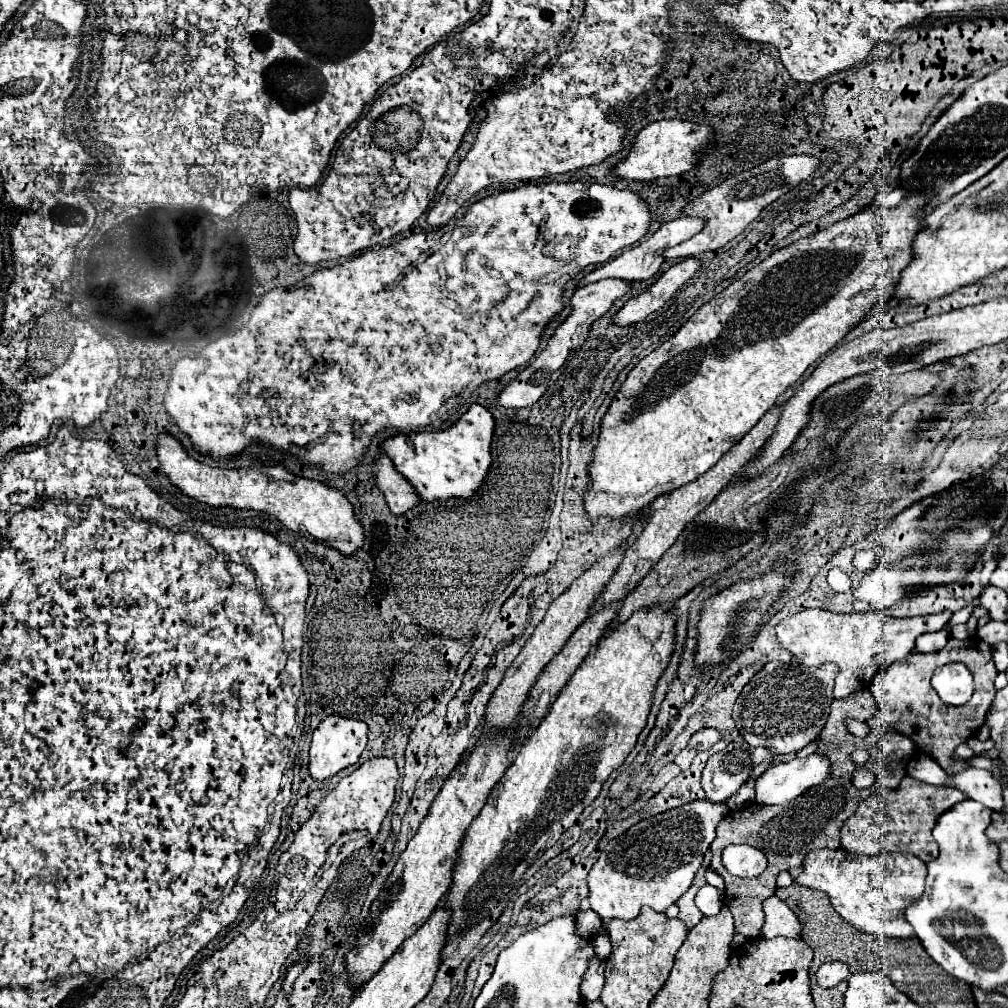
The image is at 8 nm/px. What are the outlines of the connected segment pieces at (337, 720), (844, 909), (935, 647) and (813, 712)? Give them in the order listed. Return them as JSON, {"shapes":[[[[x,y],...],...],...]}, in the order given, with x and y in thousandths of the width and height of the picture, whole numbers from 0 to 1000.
{"shapes":[[[[326,709],[322,711],[316,721],[311,725],[311,735],[307,743],[307,767],[311,773],[320,775],[324,771],[334,769],[338,763],[348,761],[354,757],[358,745],[364,739],[364,719],[354,713],[338,711],[338,709]]],[[[838,842],[805,844],[797,854],[797,866],[789,872],[799,880],[813,882],[822,888],[826,902],[858,926],[886,926],[886,930],[902,932],[906,922],[898,912],[898,898],[912,894],[918,882],[918,856],[902,846],[872,846],[856,850]]],[[[934,624],[934,626],[928,626],[928,628],[918,628],[916,632],[910,632],[910,646],[912,648],[926,648],[926,646],[932,646],[939,634],[941,634],[941,626],[939,624]]],[[[761,658],[733,688],[727,699],[731,725],[747,741],[761,741],[767,747],[793,745],[809,735],[818,721],[826,695],[826,676],[830,662],[820,658],[814,662]]]]}

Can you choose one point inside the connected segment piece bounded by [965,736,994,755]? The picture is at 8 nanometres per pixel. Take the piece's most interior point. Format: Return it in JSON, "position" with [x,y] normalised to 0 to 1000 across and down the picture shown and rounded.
{"position":[966,737]}

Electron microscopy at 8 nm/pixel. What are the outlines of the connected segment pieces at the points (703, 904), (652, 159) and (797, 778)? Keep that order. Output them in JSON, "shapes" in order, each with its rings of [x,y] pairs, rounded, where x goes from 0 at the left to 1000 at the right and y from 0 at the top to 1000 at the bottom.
{"shapes":[[[[699,877],[689,890],[689,897],[698,909],[709,909],[713,906],[712,893],[717,893],[717,885]]],[[[676,118],[644,122],[632,132],[626,144],[626,152],[606,166],[606,174],[626,180],[646,180],[652,176],[676,174],[691,162],[691,152],[699,148],[699,144],[703,144],[705,140],[707,140],[707,130],[699,124],[691,124]]],[[[805,747],[797,753],[787,753],[775,759],[769,759],[765,763],[761,763],[749,781],[749,793],[753,799],[773,799],[773,797],[783,797],[785,793],[793,791],[795,787],[799,787],[801,783],[814,779],[816,775],[820,775],[824,771],[824,753],[818,751],[816,747]]]]}

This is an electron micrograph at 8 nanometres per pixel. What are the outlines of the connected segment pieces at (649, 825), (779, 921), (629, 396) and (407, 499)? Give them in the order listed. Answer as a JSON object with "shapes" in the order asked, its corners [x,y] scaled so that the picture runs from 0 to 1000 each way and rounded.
{"shapes":[[[[693,793],[638,813],[616,830],[606,832],[584,864],[586,902],[598,914],[630,912],[638,898],[658,906],[684,882],[699,844],[709,832],[709,820],[721,807],[723,801],[719,797]]],[[[771,888],[761,890],[757,894],[757,904],[759,904],[759,918],[755,922],[755,930],[765,932],[777,928],[777,930],[795,932],[793,912],[787,908],[787,904],[781,900],[777,892],[773,892]]],[[[900,195],[894,199],[894,203],[890,203],[888,207],[858,207],[848,211],[842,217],[836,217],[832,221],[826,221],[824,225],[793,237],[773,249],[769,249],[765,255],[761,255],[759,259],[755,259],[753,263],[749,263],[747,267],[743,267],[735,277],[727,279],[719,289],[715,289],[713,293],[709,293],[705,299],[701,299],[699,303],[695,303],[689,313],[686,316],[682,316],[676,326],[664,336],[660,338],[656,344],[652,344],[650,348],[646,348],[642,354],[638,354],[622,372],[622,376],[618,378],[618,382],[614,384],[612,392],[608,394],[602,410],[596,416],[594,422],[594,436],[592,436],[592,443],[588,445],[588,455],[582,461],[582,471],[584,471],[584,479],[580,485],[580,509],[582,513],[588,515],[596,515],[596,513],[606,513],[606,515],[620,515],[626,509],[632,509],[636,505],[640,505],[642,501],[646,501],[654,491],[666,489],[686,477],[689,477],[695,469],[699,469],[703,463],[707,463],[717,449],[721,449],[733,436],[737,436],[739,430],[743,430],[751,418],[759,412],[759,408],[769,402],[771,394],[775,390],[779,390],[779,386],[783,382],[787,382],[799,368],[803,362],[807,362],[814,352],[818,352],[824,344],[828,344],[846,322],[850,322],[858,311],[872,303],[872,301],[880,301],[886,297],[886,285],[892,279],[892,271],[900,265],[902,257],[904,257],[904,239],[908,235],[908,231],[912,227],[916,227],[914,223],[914,215],[910,215],[910,211],[918,205],[918,197],[916,195]]],[[[376,451],[372,455],[370,469],[374,469],[374,483],[380,487],[388,509],[400,511],[410,501],[416,499],[416,493],[414,493],[410,481],[406,481],[402,477],[402,473],[398,473],[392,467],[392,461],[390,461],[390,457],[384,451]]]]}

